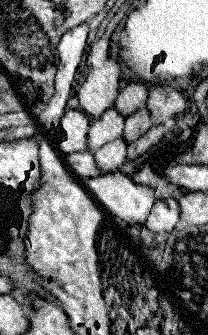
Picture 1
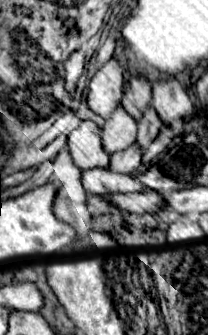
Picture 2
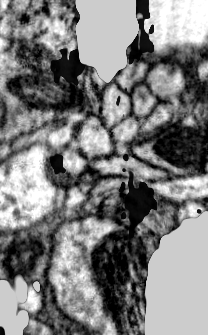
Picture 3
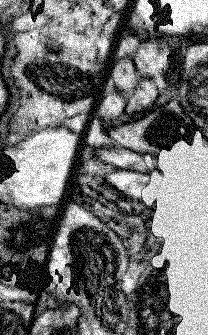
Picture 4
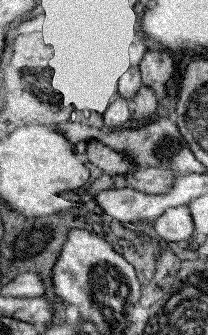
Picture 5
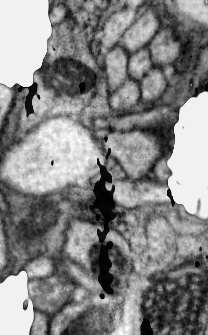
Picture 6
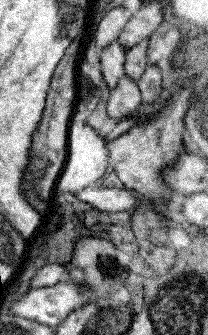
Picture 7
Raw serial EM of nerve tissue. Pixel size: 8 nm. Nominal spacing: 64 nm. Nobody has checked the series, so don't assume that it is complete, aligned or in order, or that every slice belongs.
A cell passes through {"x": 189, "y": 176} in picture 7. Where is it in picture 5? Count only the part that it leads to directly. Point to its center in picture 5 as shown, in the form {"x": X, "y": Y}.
{"x": 151, "y": 181}

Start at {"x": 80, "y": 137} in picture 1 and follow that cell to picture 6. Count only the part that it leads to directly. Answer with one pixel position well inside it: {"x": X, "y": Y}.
{"x": 137, "y": 151}

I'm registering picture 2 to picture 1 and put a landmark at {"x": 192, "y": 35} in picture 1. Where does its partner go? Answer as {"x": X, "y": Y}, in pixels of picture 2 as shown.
{"x": 194, "y": 25}

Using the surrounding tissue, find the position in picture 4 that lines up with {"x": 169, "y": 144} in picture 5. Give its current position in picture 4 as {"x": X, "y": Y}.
{"x": 173, "y": 127}

